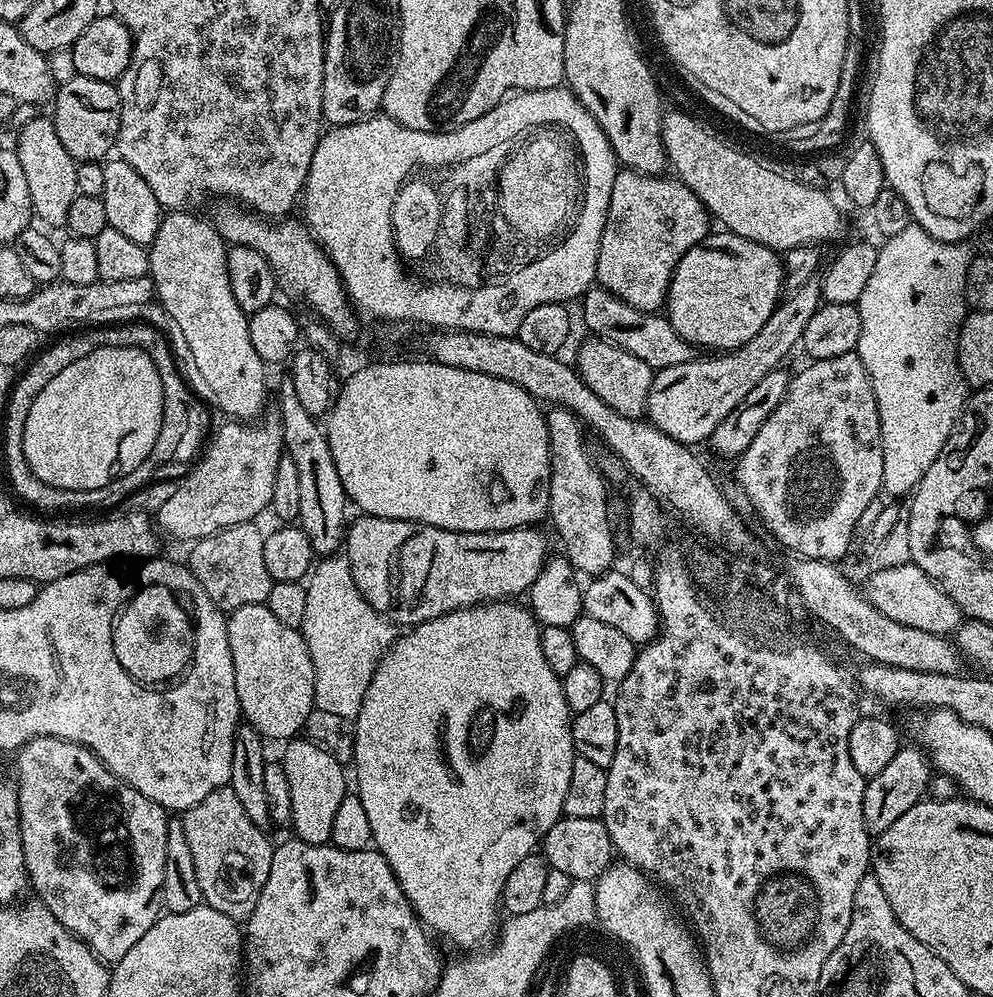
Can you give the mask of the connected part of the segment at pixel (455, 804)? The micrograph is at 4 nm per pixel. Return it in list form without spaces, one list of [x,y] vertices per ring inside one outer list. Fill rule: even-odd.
[[[511,599],[481,602],[470,608],[444,612],[438,618],[409,627],[405,631],[408,633],[405,636],[403,633],[380,659],[380,665],[374,670],[374,678],[370,678],[366,698],[362,698],[362,710],[358,710],[354,721],[355,791],[370,818],[375,851],[382,853],[386,862],[390,862],[390,870],[394,870],[406,898],[425,929],[437,937],[445,936],[460,948],[472,948],[497,931],[496,908],[498,912],[506,878],[510,878],[510,870],[514,870],[522,858],[533,855],[535,848],[532,847],[535,844],[537,847],[550,826],[554,826],[554,822],[564,815],[570,770],[574,770],[574,758],[577,756],[576,747],[572,744],[574,713],[566,706],[562,677],[554,674],[554,670],[550,670],[550,662],[546,662],[540,637],[542,624],[523,603],[516,603],[520,602]]]

